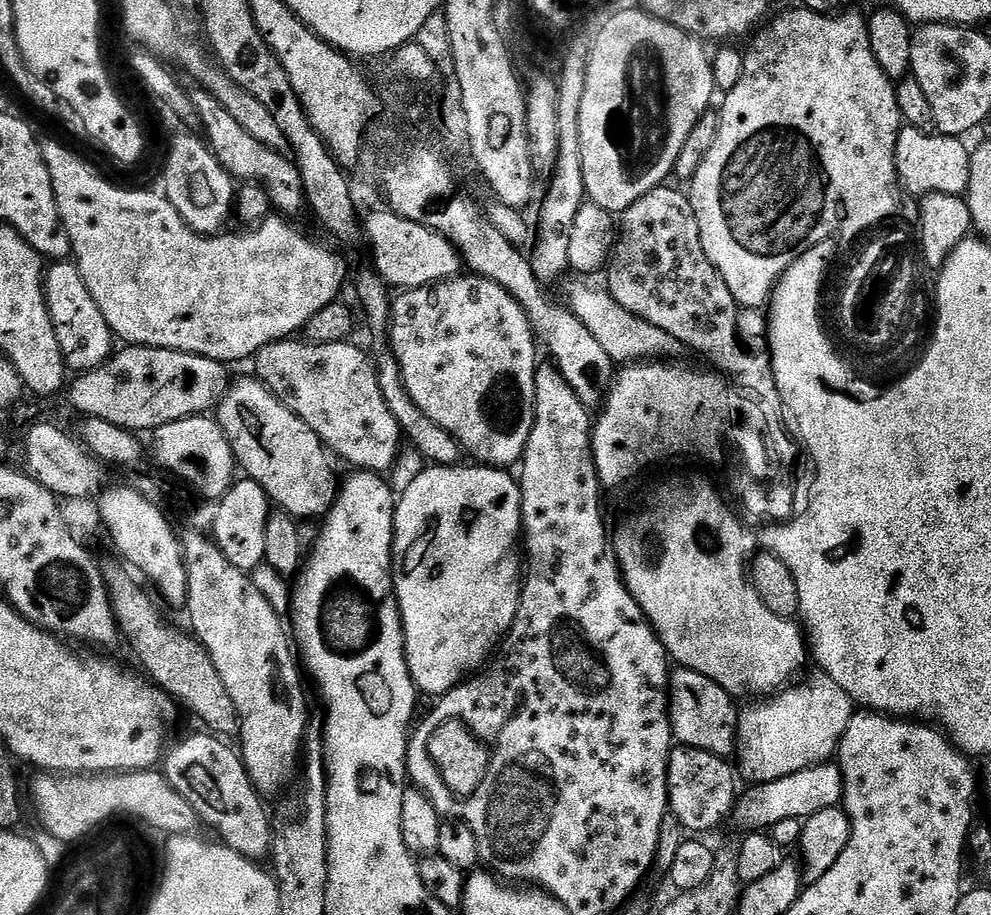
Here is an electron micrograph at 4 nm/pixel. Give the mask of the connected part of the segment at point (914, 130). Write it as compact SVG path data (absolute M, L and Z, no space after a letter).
M904 126L900 129L900 137L896 140L896 174L898 184L915 198L925 196L964 196L968 191L969 149L964 149L964 140L954 136L931 134L926 136L919 132L919 127Z

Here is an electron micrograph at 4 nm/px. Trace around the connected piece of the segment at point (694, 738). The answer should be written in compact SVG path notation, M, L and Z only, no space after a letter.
M687 670L671 673L672 692L670 691L670 719L672 735L677 745L689 750L699 750L716 758L733 755L738 744L738 711L733 697L722 690L712 680L702 674Z

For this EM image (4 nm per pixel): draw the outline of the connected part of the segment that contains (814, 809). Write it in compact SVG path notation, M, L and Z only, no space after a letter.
M832 762L815 764L813 768L798 770L798 774L790 774L774 782L752 784L749 789L745 796L743 793L739 797L734 808L734 816L737 816L748 830L768 830L764 828L784 824L787 820L803 822L818 814L818 810L837 807L844 799L844 779L839 767Z

